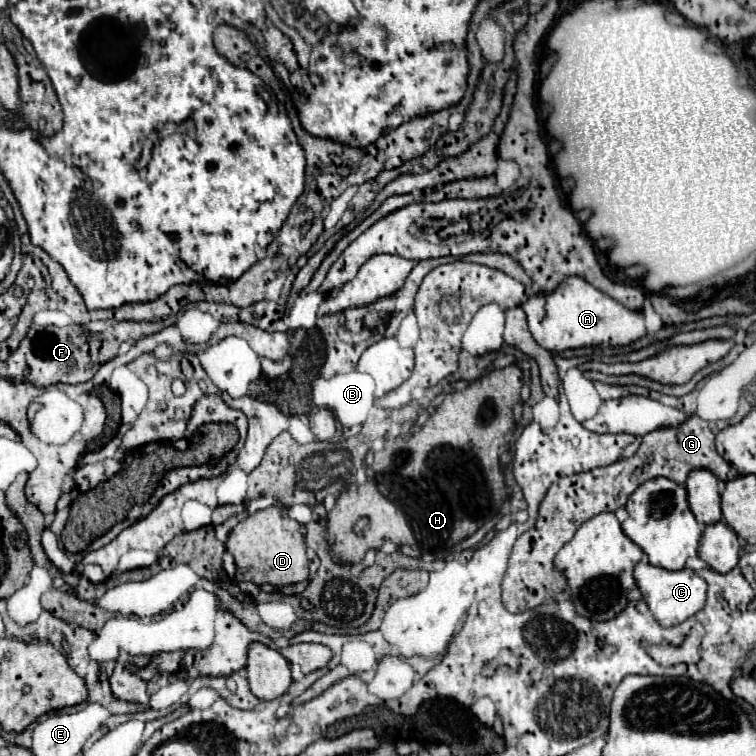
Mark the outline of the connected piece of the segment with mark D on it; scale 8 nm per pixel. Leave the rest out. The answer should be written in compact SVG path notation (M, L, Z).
M282 504L258 510L240 520L228 536L226 550L234 556L240 578L254 584L268 582L272 586L284 586L308 580L308 558L304 538L300 536L300 524L288 516L288 508Z

